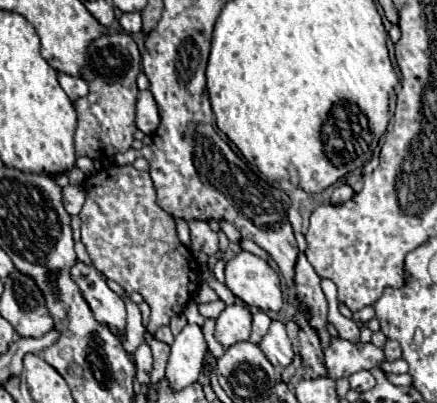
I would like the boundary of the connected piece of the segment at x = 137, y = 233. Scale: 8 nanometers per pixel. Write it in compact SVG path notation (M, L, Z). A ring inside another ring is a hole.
M131 164L127 166L109 166L99 170L95 176L87 178L83 184L87 192L85 206L79 214L81 218L81 242L85 244L93 266L103 272L107 278L115 280L127 294L139 292L151 308L151 318L147 330L153 334L159 326L169 324L169 320L185 310L189 300L199 288L199 264L193 258L191 250L183 246L177 238L175 224L171 216L159 208L155 200L155 186L149 172L139 172Z

